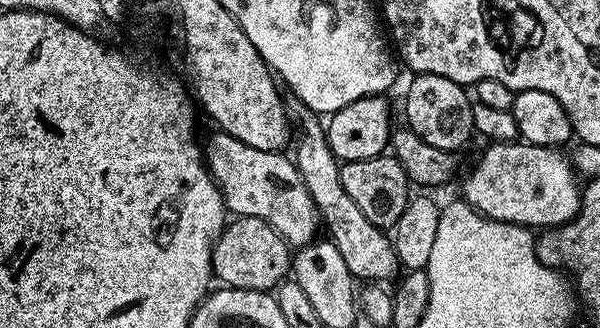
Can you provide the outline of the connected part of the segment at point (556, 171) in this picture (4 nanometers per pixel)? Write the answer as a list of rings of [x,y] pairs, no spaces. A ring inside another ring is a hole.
[[[524,141],[490,142],[465,179],[464,202],[495,221],[530,229],[562,227],[581,208],[582,184],[570,156],[556,147],[536,147]]]

